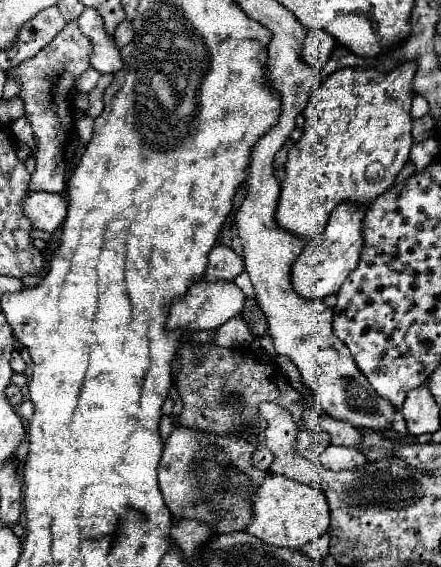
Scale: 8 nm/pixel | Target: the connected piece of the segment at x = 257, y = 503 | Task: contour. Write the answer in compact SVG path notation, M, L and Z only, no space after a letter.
M268 474L254 494L254 520L248 532L266 544L278 548L302 550L314 538L326 534L330 528L330 508L326 496L308 484L300 484L280 474Z

